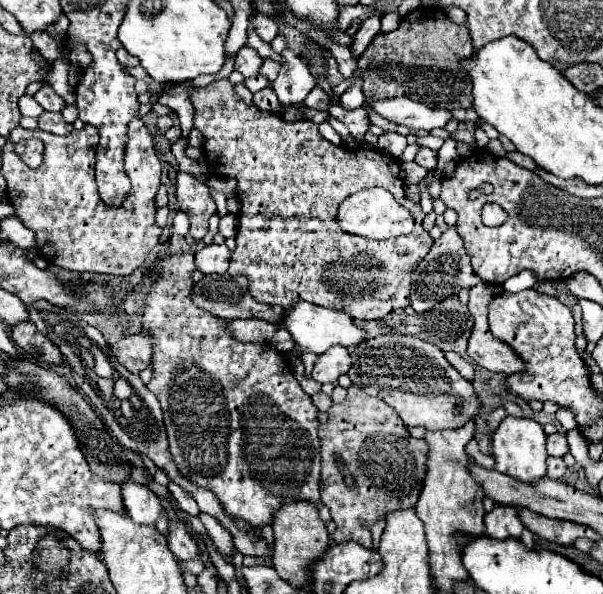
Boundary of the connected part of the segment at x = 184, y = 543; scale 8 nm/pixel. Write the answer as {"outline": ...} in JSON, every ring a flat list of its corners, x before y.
{"outline":[[182,522,178,524,170,524,170,534,168,534,168,546,172,550,172,554,176,558,182,560,196,560,198,558,198,546,196,542,190,538,188,530,182,526]]}

